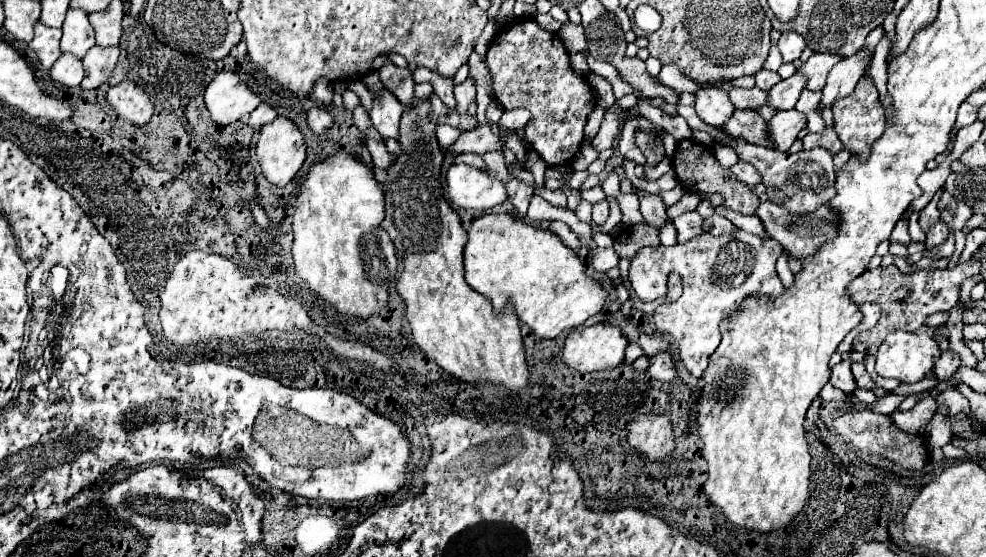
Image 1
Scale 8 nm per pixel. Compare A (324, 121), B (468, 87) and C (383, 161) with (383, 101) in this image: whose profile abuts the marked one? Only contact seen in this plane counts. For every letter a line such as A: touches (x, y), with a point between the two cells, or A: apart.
A: apart
B: apart
C: touches (378, 132)

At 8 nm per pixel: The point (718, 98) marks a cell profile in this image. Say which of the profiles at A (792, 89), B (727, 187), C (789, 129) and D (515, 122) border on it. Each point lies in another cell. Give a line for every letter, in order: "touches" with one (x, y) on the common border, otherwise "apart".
A: apart
B: apart
C: apart
D: apart

